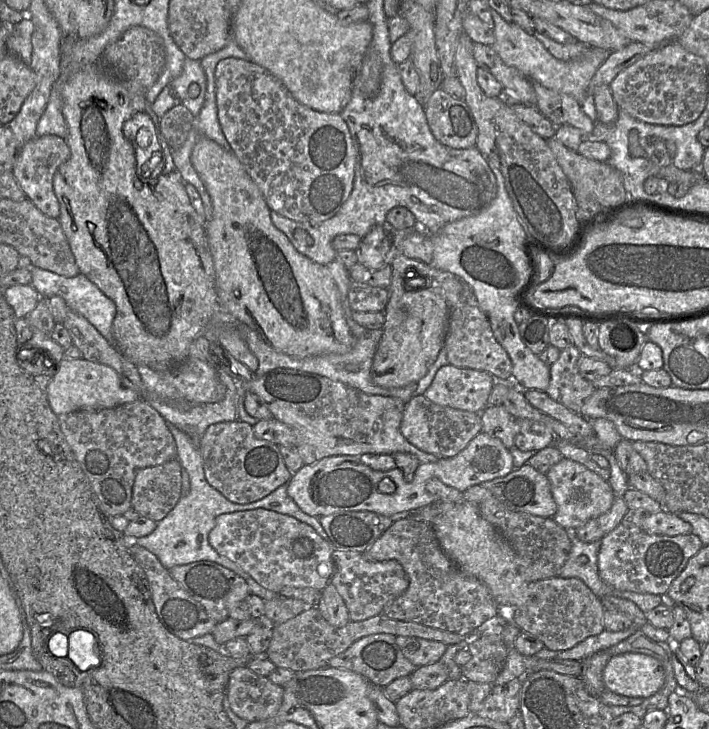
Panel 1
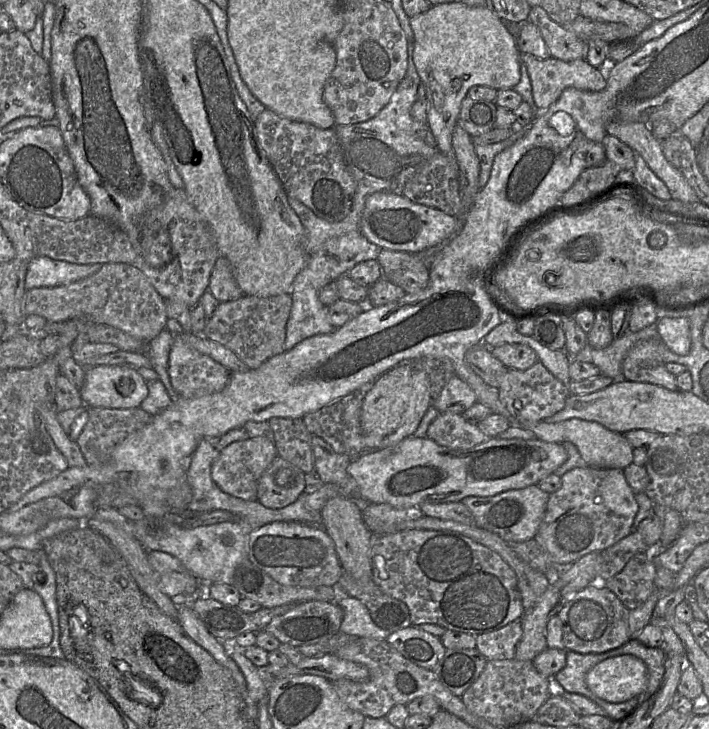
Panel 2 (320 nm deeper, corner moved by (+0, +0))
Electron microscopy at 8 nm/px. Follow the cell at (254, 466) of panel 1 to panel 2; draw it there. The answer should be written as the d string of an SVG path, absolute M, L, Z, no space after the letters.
M277 455L258 480L256 501L266 508L284 508L307 488L305 473Z

